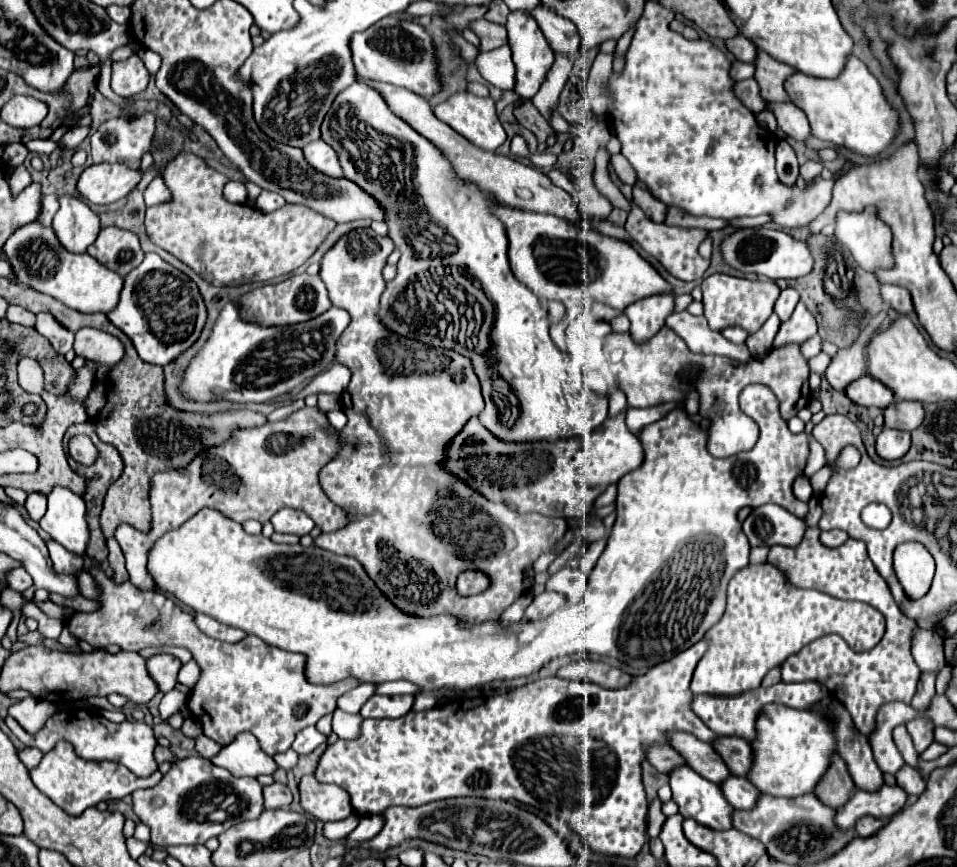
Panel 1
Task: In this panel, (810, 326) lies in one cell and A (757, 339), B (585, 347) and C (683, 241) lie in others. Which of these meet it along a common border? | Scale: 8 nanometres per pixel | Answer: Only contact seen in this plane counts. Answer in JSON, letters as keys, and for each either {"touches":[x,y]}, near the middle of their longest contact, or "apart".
{"A":{"touches":[776,334]},"B":{"touches":[786,344]},"C":"apart"}

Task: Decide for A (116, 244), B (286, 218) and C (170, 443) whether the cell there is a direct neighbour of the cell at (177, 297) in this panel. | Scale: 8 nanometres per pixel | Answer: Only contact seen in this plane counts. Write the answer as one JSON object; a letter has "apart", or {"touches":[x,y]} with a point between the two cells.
{"A":{"touches":[136,266]},"B":{"touches":[183,272]},"C":{"touches":[139,355]}}

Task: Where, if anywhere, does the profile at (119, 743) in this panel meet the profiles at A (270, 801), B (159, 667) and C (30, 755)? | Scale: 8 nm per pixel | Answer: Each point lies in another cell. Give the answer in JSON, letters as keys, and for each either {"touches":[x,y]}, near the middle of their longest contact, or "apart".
{"A":"apart","B":"apart","C":{"touches":[35,748]}}

